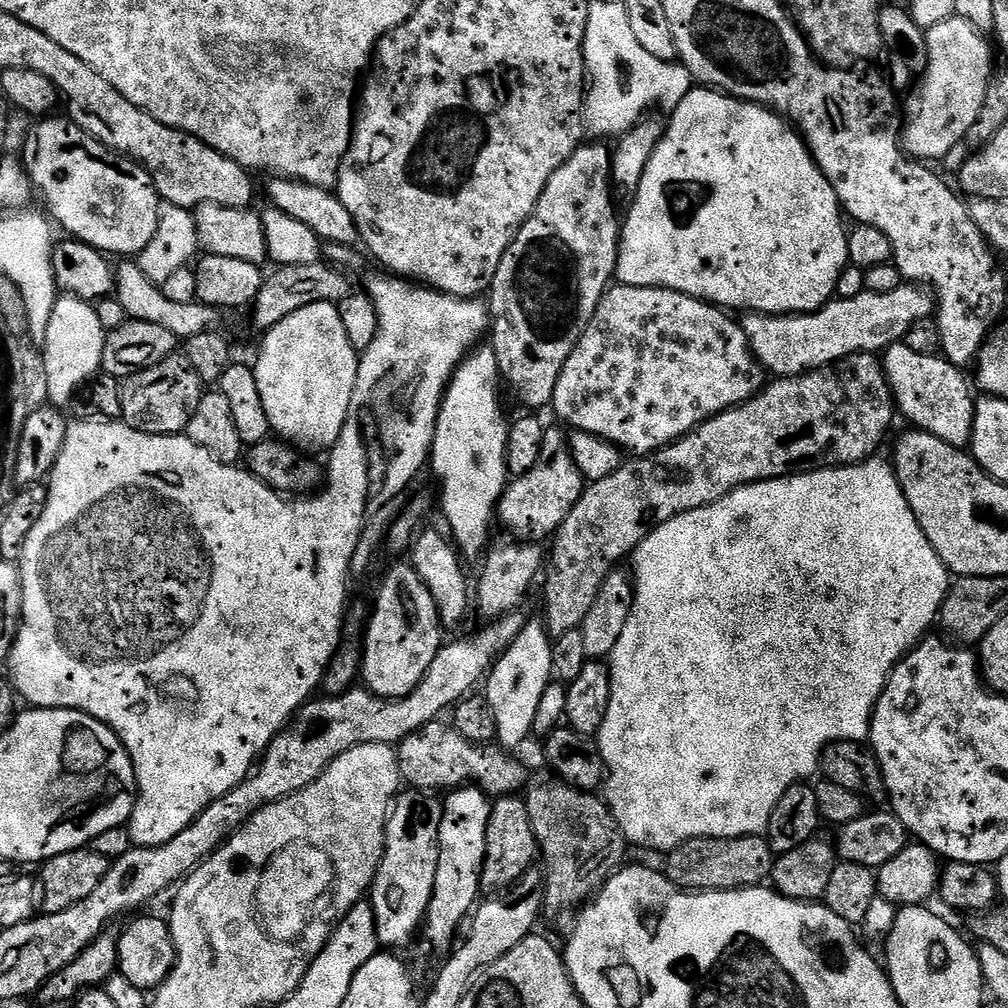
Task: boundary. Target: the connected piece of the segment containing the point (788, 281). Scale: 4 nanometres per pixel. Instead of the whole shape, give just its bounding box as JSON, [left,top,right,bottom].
[615,86,850,316]

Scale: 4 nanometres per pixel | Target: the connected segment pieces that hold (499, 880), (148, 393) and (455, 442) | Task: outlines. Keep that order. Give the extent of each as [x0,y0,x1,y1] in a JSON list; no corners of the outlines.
[[480,795,538,894],[120,354,206,436],[430,346,510,557]]

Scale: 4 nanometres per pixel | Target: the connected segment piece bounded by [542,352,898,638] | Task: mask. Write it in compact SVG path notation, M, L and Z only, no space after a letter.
M859 352L813 372L773 379L746 402L710 417L682 439L646 456L625 459L610 478L591 481L585 487L574 510L570 510L566 522L562 522L554 534L552 552L550 548L546 560L548 581L544 584L545 608L542 613L548 635L555 638L575 628L583 629L586 614L590 614L606 578L619 565L616 563L627 561L638 545L658 526L670 522L670 518L710 506L736 488L757 484L759 480L776 480L779 476L791 476L801 470L861 464L879 453L876 451L892 424L892 415L897 412L881 357Z

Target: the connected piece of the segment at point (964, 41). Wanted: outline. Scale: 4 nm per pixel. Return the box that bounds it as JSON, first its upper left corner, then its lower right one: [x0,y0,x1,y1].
[902,14,994,162]

